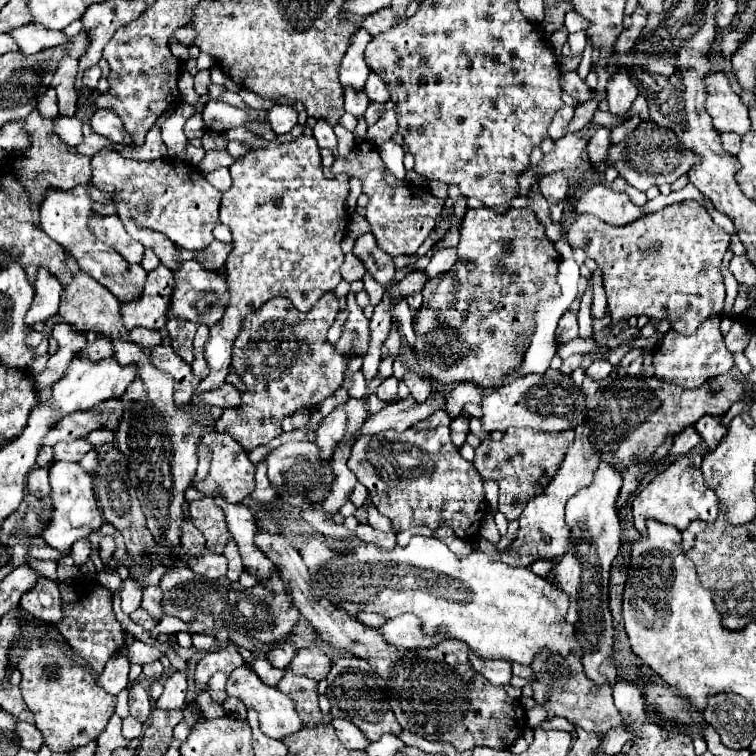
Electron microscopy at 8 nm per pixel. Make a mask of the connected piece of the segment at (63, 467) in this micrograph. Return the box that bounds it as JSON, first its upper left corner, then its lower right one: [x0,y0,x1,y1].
[42,463,104,553]

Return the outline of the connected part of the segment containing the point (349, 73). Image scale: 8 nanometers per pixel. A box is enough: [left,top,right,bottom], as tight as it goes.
[340,29,372,89]

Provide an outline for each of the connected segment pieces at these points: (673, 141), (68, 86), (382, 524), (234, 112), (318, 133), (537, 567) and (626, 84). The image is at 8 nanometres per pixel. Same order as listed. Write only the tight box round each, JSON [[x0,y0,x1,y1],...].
[[608,123,700,191],[50,59,78,117],[364,498,392,532],[202,101,246,133],[314,119,338,151],[530,559,554,577],[606,67,638,115]]

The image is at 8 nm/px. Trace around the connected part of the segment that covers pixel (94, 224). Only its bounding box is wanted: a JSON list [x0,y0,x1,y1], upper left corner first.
[90,215,144,263]

